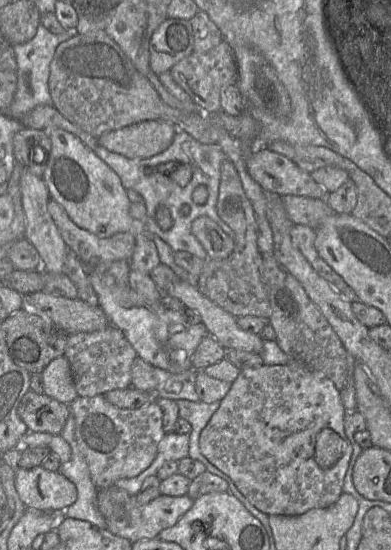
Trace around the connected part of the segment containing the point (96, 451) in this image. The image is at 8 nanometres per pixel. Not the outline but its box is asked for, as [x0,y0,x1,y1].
[69,395,165,489]

